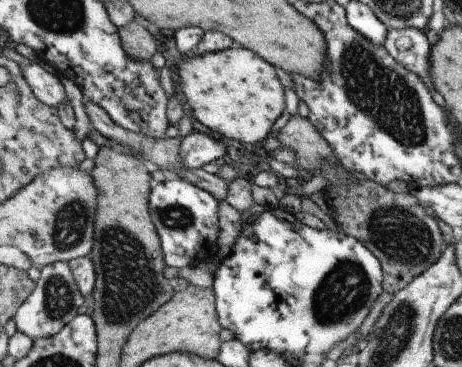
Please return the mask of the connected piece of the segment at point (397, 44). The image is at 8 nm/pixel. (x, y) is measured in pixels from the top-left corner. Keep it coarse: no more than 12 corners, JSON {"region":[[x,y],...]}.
{"region":[[389,29],[381,45],[399,64],[430,84],[430,44],[424,31]]}

